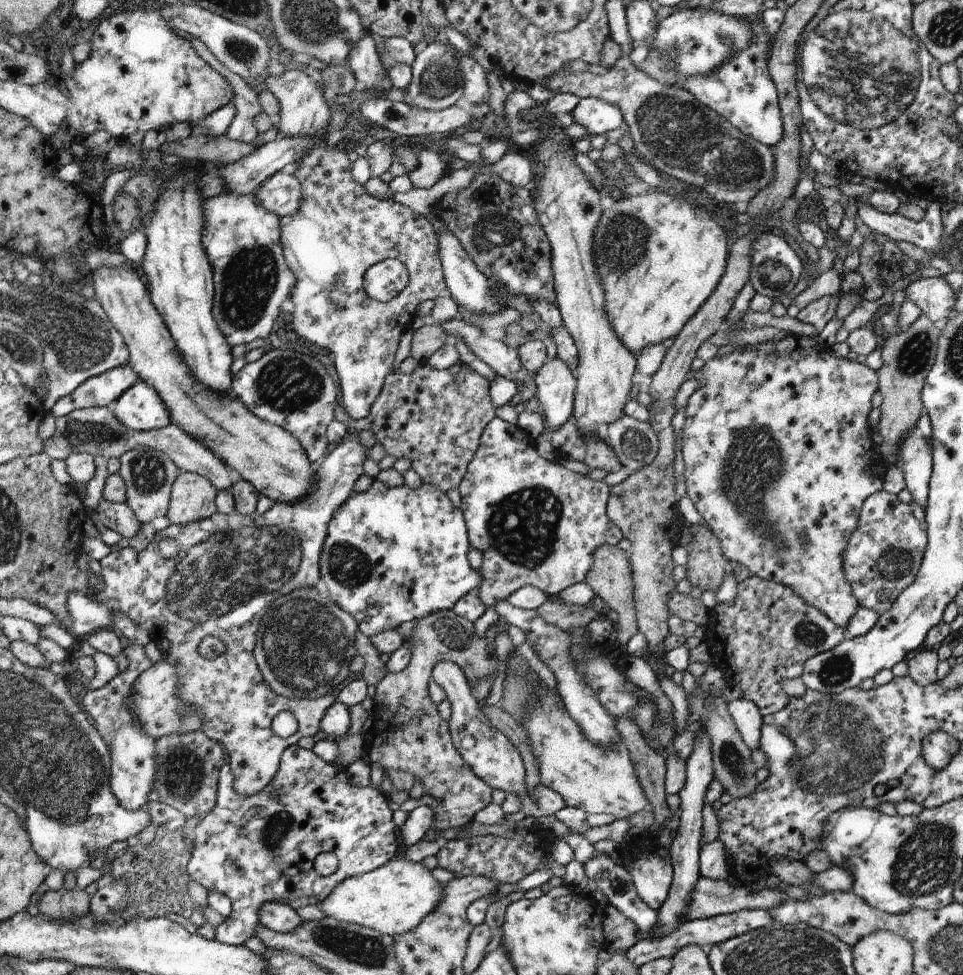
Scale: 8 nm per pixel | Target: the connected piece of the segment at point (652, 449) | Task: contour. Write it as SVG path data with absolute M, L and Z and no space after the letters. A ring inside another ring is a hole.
M622 415L607 425L609 445L629 473L640 470L656 458L659 442L648 422Z

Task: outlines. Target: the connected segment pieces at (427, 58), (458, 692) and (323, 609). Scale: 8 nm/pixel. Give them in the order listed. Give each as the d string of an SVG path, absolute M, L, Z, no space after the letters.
M446 42L428 44L418 50L411 64L411 83L405 88L405 99L417 109L444 110L456 105L458 99L465 94L465 79L459 68L454 46Z
M440 661L434 667L434 680L444 689L451 704L452 712L448 720L451 741L464 757L466 764L473 769L473 773L492 788L499 788L506 793L514 792L518 797L526 797L528 792L525 785L525 766L521 754L511 740L495 729L484 716L462 669L452 661Z
M316 587L311 589L298 589L282 595L271 604L264 620L260 624L262 636L257 636L257 645L253 656L263 672L266 682L278 694L295 698L318 698L328 693L337 695L342 688L346 688L354 680L354 672L350 672L350 662L355 655L355 640L362 635L358 632L358 621L349 612L329 597L322 596Z

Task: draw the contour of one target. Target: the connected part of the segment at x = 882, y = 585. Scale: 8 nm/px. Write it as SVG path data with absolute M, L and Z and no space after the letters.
M882 489L871 494L862 505L859 523L843 552L843 569L860 607L876 611L879 615L894 604L900 593L915 580L927 547L925 508L917 502L904 503Z

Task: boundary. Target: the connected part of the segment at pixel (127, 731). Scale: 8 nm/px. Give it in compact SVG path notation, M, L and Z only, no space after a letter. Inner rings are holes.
M125 643L123 651L130 659L129 666L120 671L111 682L108 681L104 687L91 691L81 690L81 697L85 700L86 712L90 713L94 724L97 724L98 732L101 732L105 743L110 745L112 767L109 787L126 810L137 811L140 806L147 804L148 794L152 790L157 774L156 739L142 732L135 718L134 708L128 707L127 704L133 691L133 684L153 665L144 654L142 645Z

